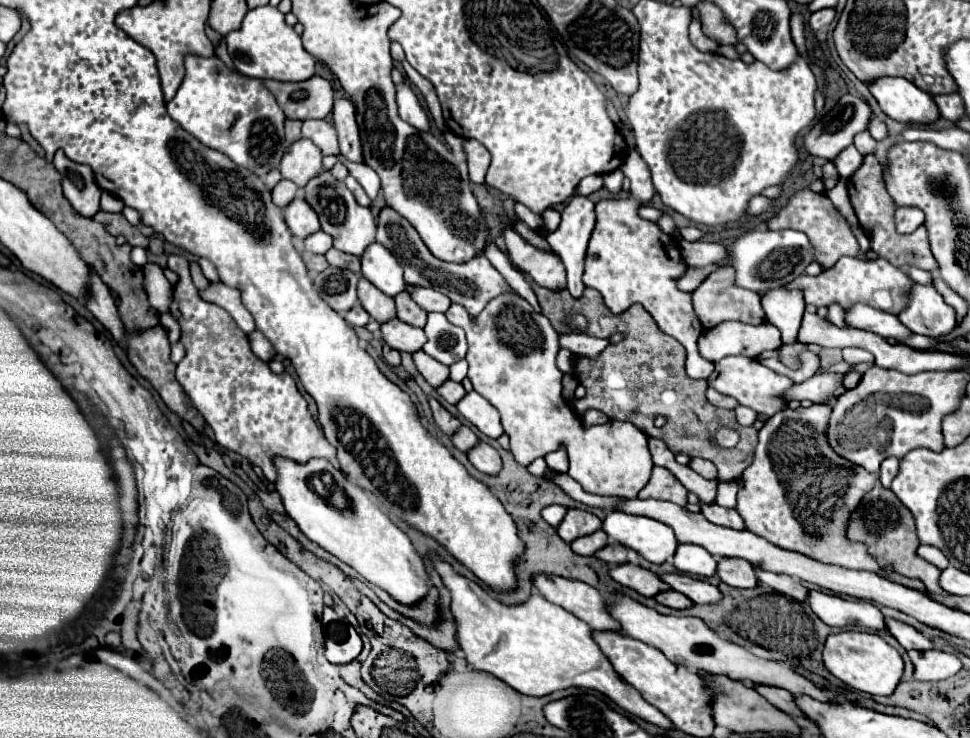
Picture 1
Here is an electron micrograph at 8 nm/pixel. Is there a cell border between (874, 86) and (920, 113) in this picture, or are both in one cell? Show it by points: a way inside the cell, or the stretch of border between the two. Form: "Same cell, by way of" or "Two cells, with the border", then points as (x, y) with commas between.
Same cell, by way of (896, 99)

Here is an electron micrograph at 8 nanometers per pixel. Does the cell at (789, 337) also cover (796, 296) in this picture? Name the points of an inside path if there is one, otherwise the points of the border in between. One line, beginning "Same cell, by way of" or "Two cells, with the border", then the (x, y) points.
Same cell, by way of (789, 317)

